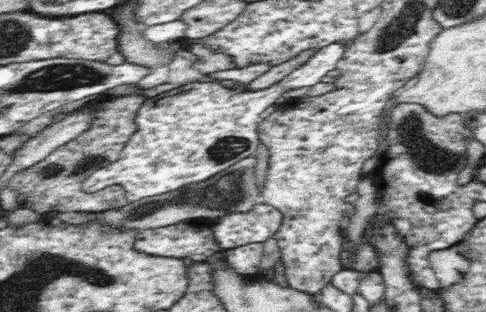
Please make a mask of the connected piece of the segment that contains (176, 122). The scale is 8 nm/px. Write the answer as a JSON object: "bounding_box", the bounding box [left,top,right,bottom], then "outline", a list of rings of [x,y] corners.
{"bounding_box":[83,43,349,203],"outline":[[[333,43],[333,45],[319,49],[307,63],[303,63],[299,69],[295,69],[291,75],[287,75],[283,81],[279,81],[277,85],[273,85],[269,89],[239,91],[239,89],[223,87],[219,81],[205,81],[205,83],[199,83],[197,89],[191,89],[191,91],[185,91],[179,95],[171,95],[171,97],[161,97],[161,99],[157,99],[157,103],[153,99],[147,99],[135,117],[135,121],[139,123],[141,129],[129,139],[129,143],[125,145],[125,149],[121,151],[121,157],[117,161],[113,161],[107,167],[101,167],[91,177],[87,177],[87,181],[83,181],[83,189],[87,193],[97,193],[97,191],[107,189],[111,185],[119,185],[119,187],[123,187],[129,203],[135,203],[135,201],[143,201],[145,197],[159,197],[159,195],[177,191],[181,187],[203,183],[207,179],[211,179],[213,175],[229,169],[237,161],[243,161],[245,157],[255,157],[257,145],[261,143],[259,131],[257,131],[259,121],[261,121],[259,115],[269,105],[273,105],[273,101],[277,97],[281,97],[283,91],[293,89],[293,87],[319,85],[321,79],[331,69],[337,69],[337,61],[347,51],[347,47],[349,45],[335,45]]]}

